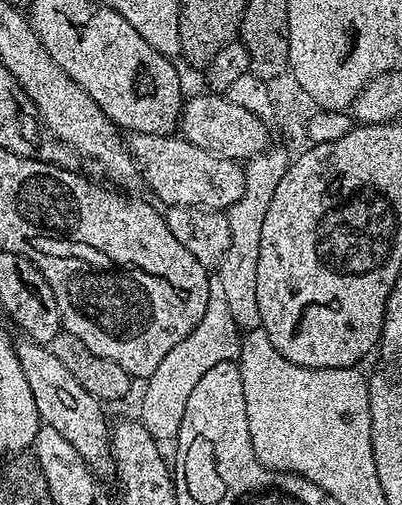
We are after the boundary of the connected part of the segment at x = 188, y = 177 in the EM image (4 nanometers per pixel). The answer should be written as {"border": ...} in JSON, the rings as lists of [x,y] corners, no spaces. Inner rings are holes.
{"border":[[[169,134],[134,135],[129,145],[138,173],[141,178],[143,174],[148,188],[164,202],[164,207],[227,212],[243,198],[244,167],[238,161],[215,158],[179,136],[171,137]]]}

